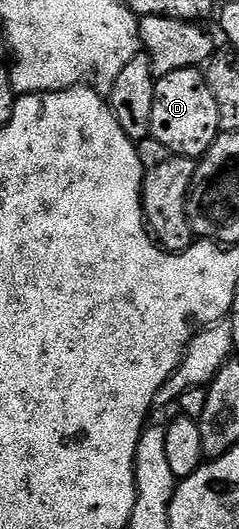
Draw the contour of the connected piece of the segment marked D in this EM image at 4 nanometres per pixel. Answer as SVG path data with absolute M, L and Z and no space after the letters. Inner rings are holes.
M200 68L171 71L171 75L156 78L155 107L151 107L151 135L163 147L171 147L184 157L200 159L215 143L219 136L221 124L219 123L219 107L215 107L215 95L211 95L211 87L207 87L207 79Z

